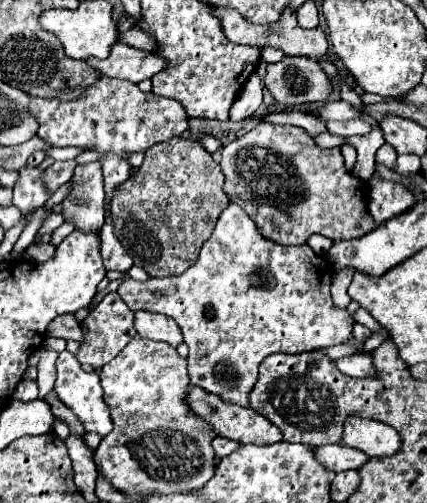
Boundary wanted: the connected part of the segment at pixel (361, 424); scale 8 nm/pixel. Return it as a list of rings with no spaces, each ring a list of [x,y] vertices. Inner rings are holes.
[[[348,416],[348,422],[344,422],[342,444],[362,450],[368,456],[390,456],[400,450],[400,436],[384,422]]]

